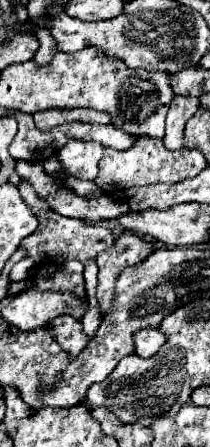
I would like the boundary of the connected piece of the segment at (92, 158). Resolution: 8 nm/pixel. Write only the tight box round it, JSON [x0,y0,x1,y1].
[57,139,105,179]

